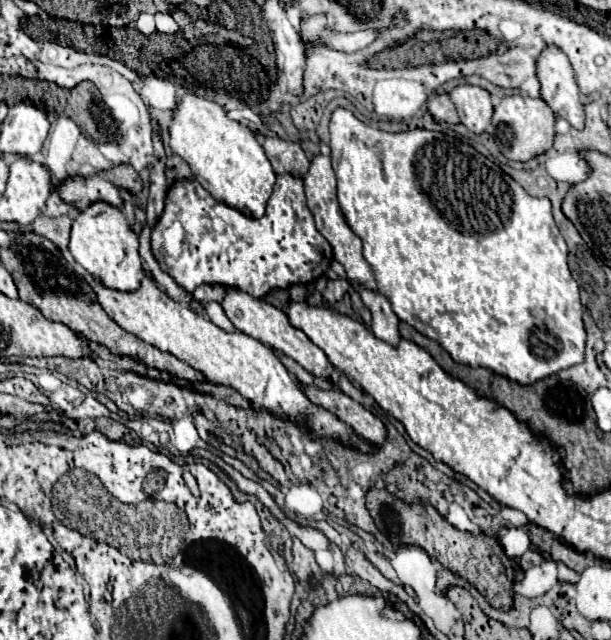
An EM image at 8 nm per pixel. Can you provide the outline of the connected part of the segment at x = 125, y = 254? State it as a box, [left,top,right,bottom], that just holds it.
[70,202,144,292]

